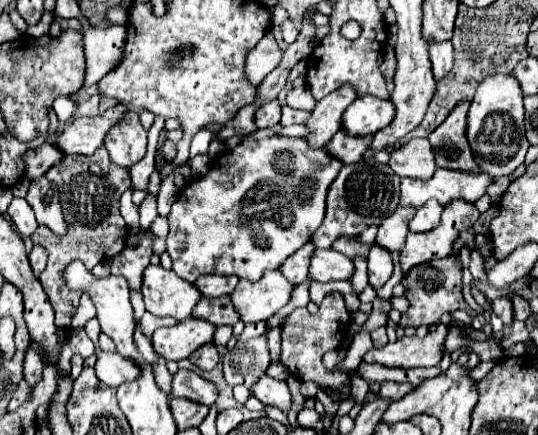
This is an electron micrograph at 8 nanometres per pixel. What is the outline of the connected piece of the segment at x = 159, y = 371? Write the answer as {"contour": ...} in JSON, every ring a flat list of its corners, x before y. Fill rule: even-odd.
{"contour":[[156,353,156,363,152,365,154,367,154,377,156,377,156,385,166,391,168,395,172,395,172,373,166,369,166,359,160,357,160,353]]}

